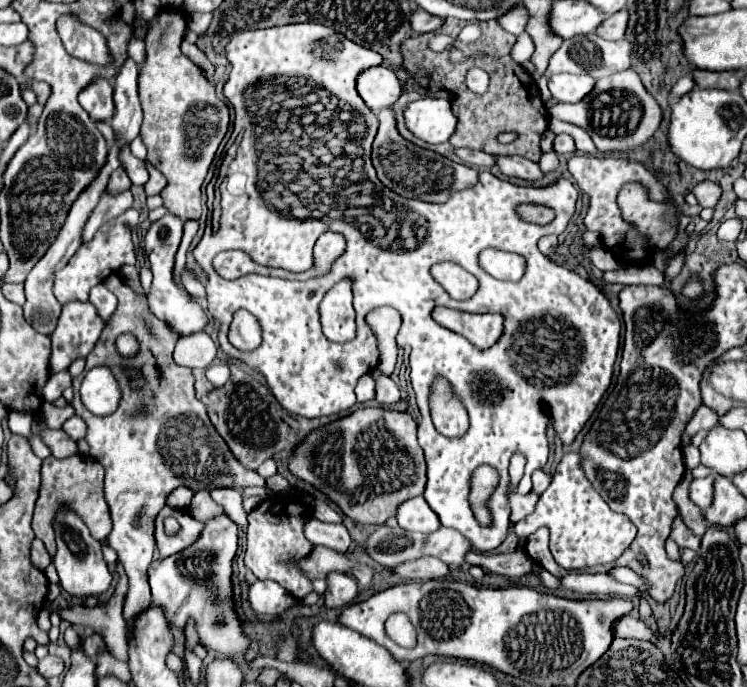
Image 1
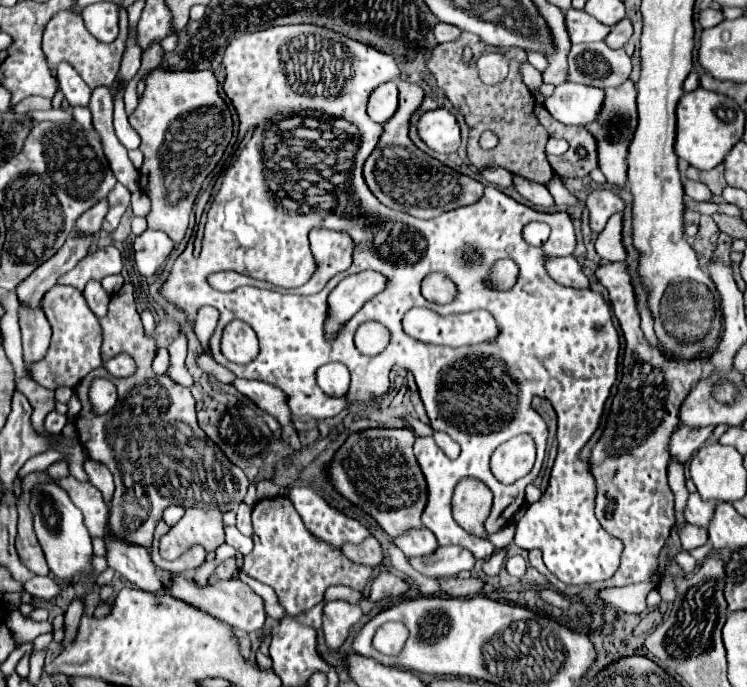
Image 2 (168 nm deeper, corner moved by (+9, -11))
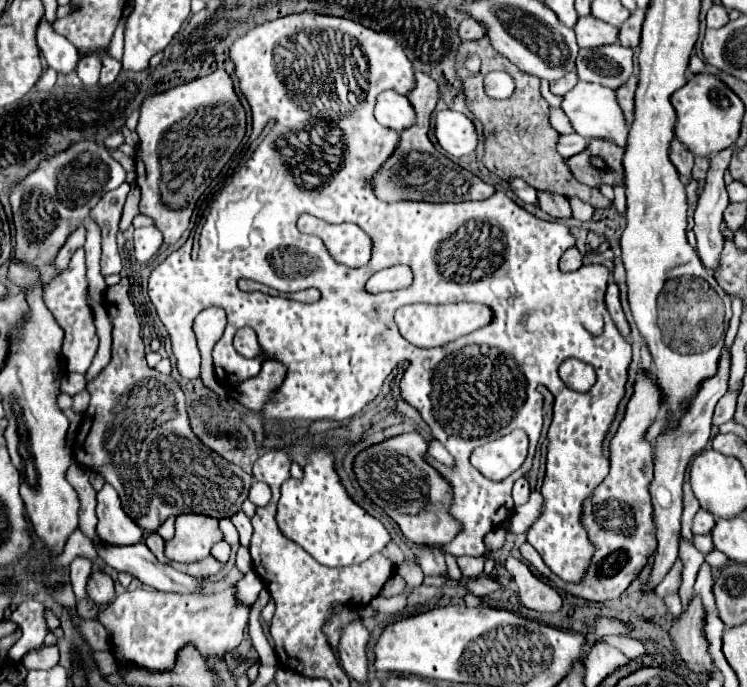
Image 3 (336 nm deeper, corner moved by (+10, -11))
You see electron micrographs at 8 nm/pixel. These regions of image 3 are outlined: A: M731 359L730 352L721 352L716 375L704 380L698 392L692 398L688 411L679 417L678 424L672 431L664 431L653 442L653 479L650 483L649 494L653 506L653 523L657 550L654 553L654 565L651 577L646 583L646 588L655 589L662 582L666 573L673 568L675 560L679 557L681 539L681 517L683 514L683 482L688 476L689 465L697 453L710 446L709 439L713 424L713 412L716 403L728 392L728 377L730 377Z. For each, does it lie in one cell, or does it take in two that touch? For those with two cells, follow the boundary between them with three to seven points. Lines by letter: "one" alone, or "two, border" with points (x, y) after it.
A: one

